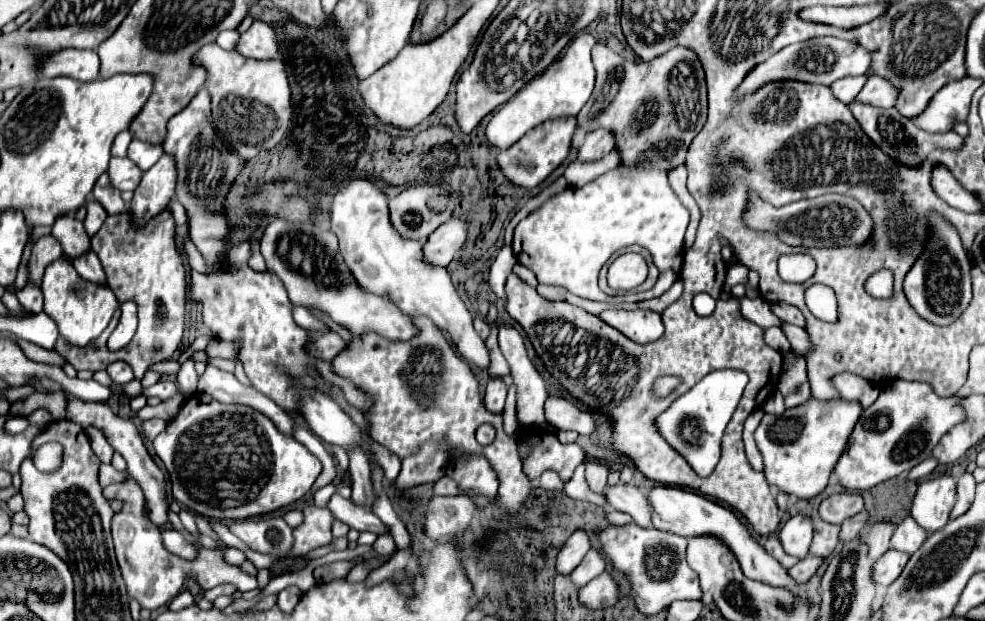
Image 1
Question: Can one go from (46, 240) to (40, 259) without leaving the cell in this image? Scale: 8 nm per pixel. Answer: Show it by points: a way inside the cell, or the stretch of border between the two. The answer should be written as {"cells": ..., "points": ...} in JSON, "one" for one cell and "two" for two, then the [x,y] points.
{"cells":"one","points":[[46,250]]}

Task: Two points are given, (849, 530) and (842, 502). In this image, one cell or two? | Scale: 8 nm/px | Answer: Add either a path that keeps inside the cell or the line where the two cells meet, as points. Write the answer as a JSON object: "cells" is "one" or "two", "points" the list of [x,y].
{"cells":"two","points":[[841,524],[843,524],[847,519],[849,519],[849,517],[853,517],[853,515],[857,515],[857,513],[860,513],[862,510],[864,510]]}

